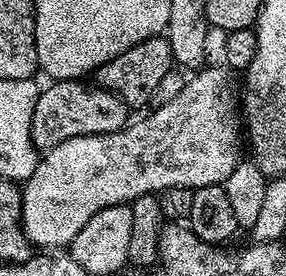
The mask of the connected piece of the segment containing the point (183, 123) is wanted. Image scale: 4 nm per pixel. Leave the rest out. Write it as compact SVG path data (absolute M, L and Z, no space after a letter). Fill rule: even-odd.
M222 64L210 65L200 68L175 99L152 108L148 117L132 120L112 133L65 139L38 158L36 170L22 186L23 230L32 246L70 246L73 235L77 235L97 211L128 204L141 195L159 195L169 189L196 190L226 183L229 175L233 175L233 167L237 167L241 160L241 97L237 92L237 81L231 78L234 77L232 70Z

